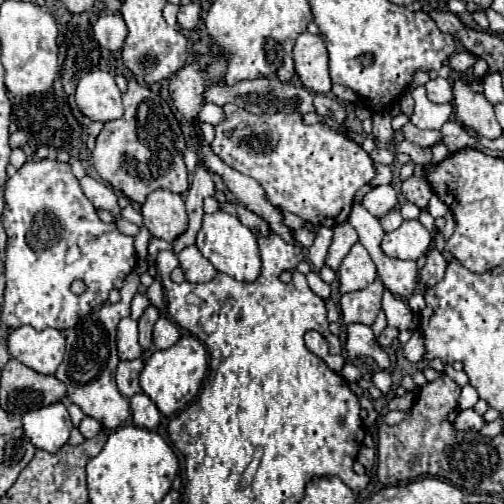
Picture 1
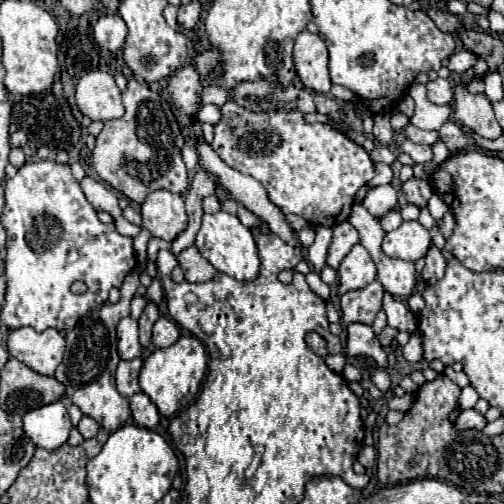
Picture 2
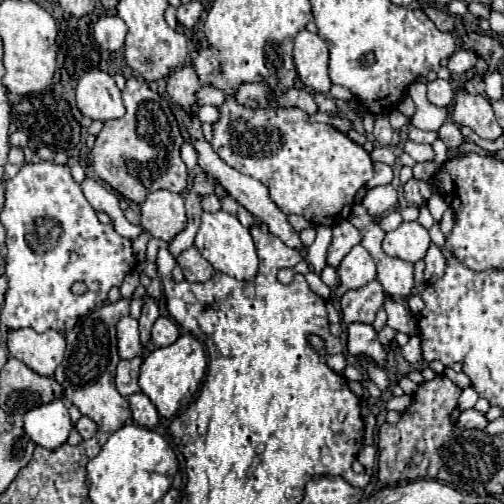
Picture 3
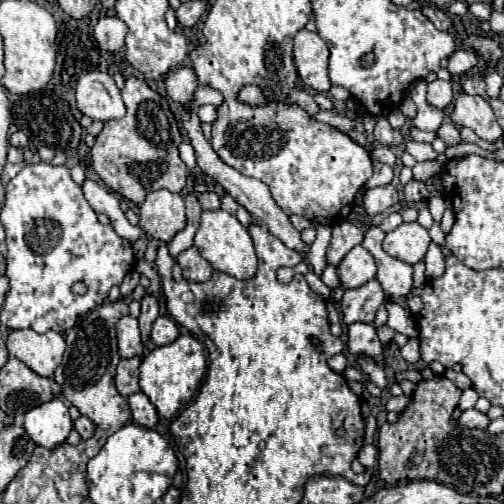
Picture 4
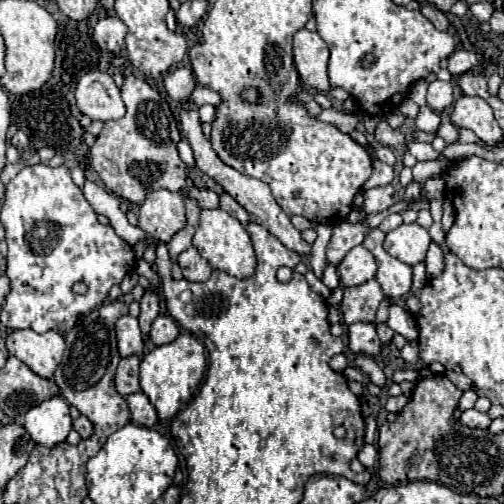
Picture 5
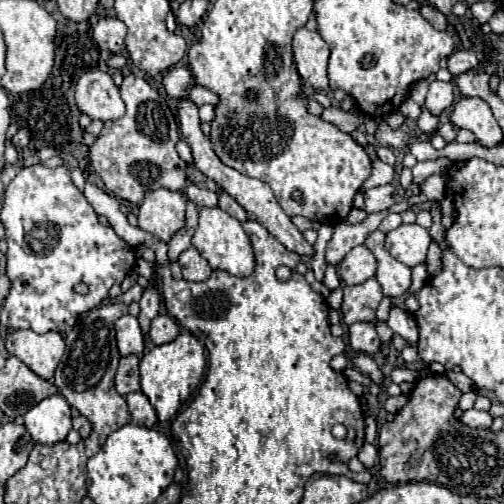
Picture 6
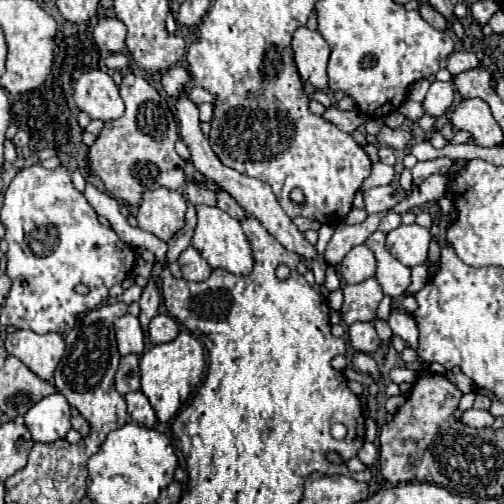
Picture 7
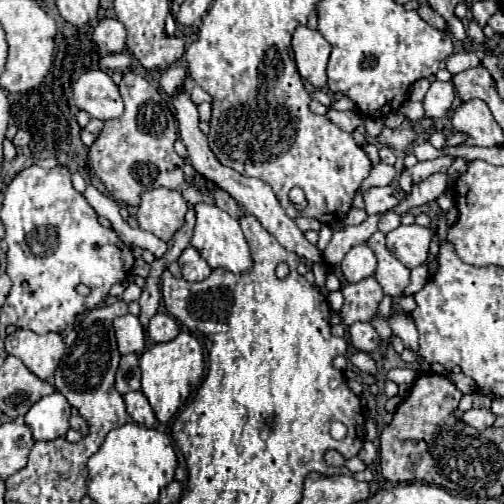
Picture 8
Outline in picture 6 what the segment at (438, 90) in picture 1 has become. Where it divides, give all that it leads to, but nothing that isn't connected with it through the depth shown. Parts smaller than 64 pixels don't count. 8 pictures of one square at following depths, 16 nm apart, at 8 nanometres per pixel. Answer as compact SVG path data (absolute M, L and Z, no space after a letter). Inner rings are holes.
M434 80L428 88L428 96L426 96L426 108L434 114L442 114L448 106L452 106L454 102L454 86L452 82L440 82Z

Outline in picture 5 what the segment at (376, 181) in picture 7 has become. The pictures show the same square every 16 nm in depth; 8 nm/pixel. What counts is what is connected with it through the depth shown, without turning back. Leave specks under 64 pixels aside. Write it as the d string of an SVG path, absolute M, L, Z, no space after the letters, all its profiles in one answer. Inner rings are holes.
M374 160L374 172L370 176L370 180L362 186L364 190L368 188L376 188L376 186L384 186L384 184L390 184L392 182L392 166L384 164L384 162L378 162Z

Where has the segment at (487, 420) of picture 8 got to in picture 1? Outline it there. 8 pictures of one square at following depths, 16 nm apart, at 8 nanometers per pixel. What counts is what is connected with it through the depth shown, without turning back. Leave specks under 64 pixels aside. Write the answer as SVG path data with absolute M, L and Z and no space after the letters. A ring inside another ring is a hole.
M472 408L460 410L460 414L454 420L454 428L460 432L468 432L468 430L478 432L482 426L484 426L484 418L480 414L476 414Z

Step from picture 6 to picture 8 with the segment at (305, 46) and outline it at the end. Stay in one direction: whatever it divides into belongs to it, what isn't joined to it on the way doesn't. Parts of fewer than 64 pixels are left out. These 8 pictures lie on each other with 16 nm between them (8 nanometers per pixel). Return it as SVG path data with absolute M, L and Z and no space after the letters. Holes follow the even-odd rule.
M298 26L292 36L292 50L300 76L314 88L326 88L330 44L324 40L324 36L308 26Z

